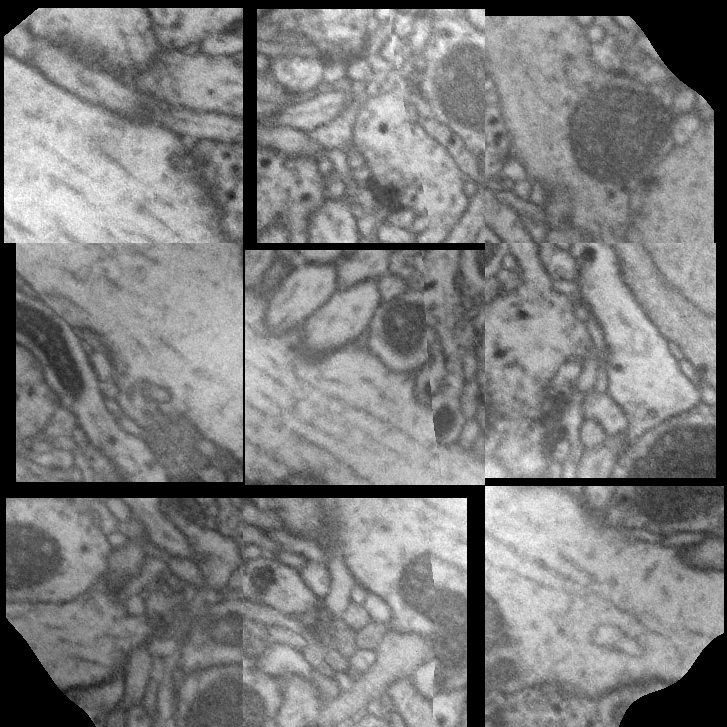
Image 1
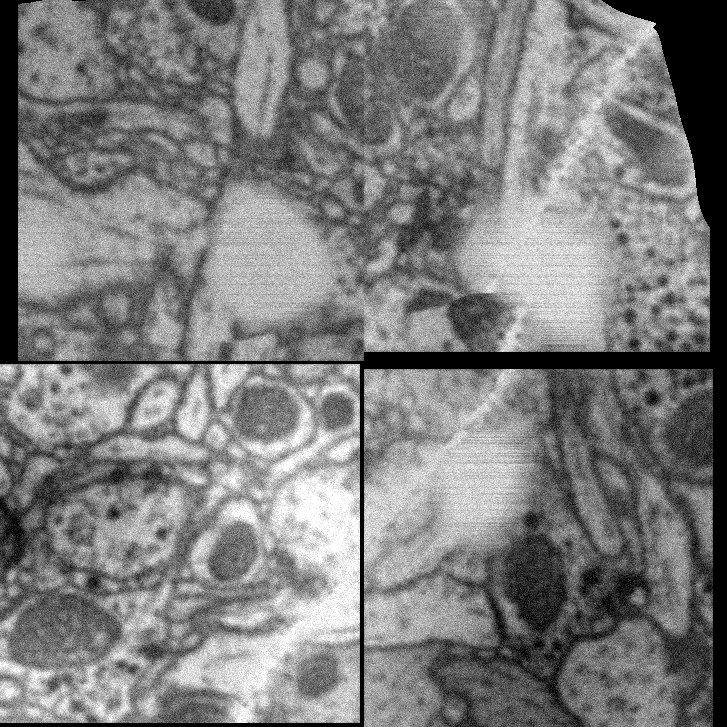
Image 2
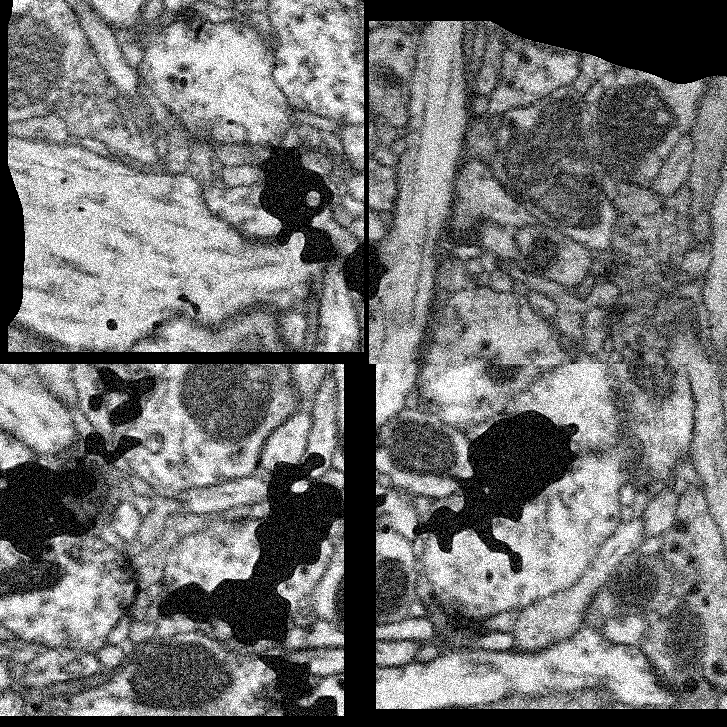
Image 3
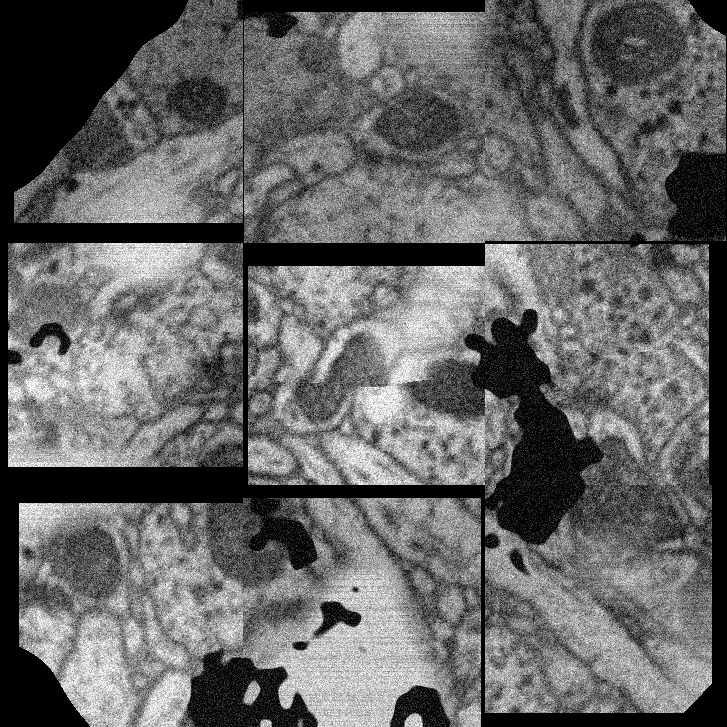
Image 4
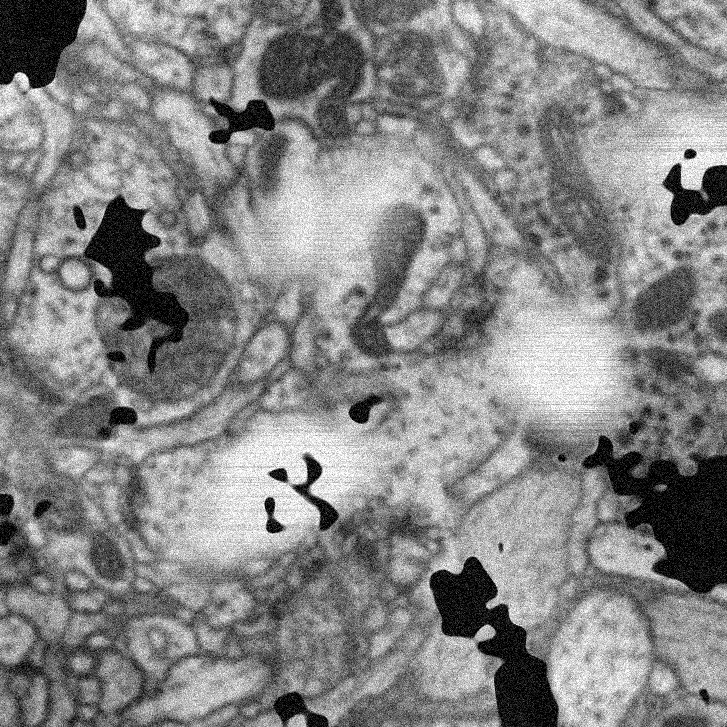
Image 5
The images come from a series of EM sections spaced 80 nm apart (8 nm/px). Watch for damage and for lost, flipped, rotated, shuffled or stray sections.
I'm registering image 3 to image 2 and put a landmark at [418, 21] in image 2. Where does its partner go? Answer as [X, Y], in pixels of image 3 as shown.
[623, 103]

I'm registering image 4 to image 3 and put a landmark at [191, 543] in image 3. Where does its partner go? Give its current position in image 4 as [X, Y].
[118, 406]

